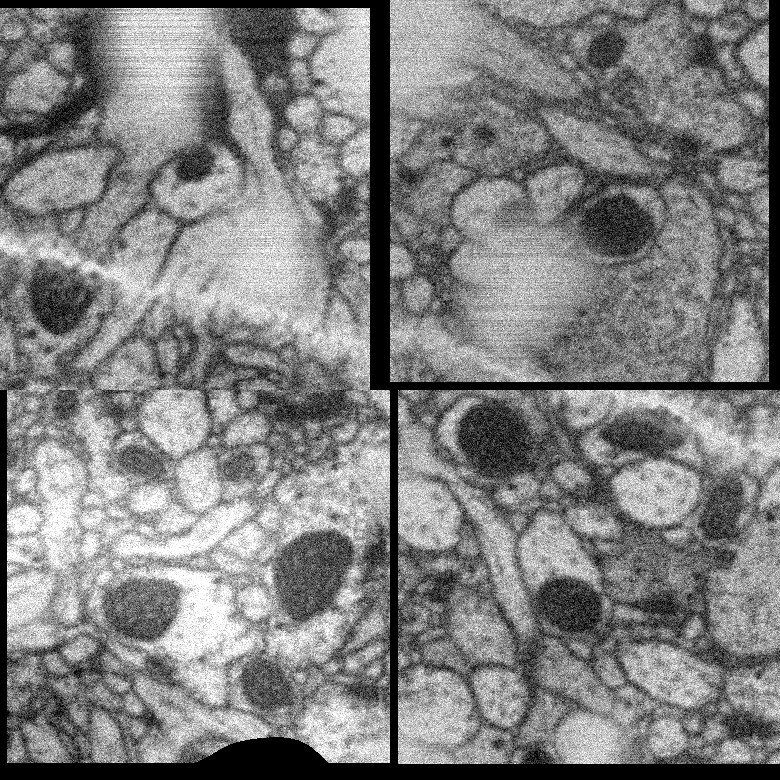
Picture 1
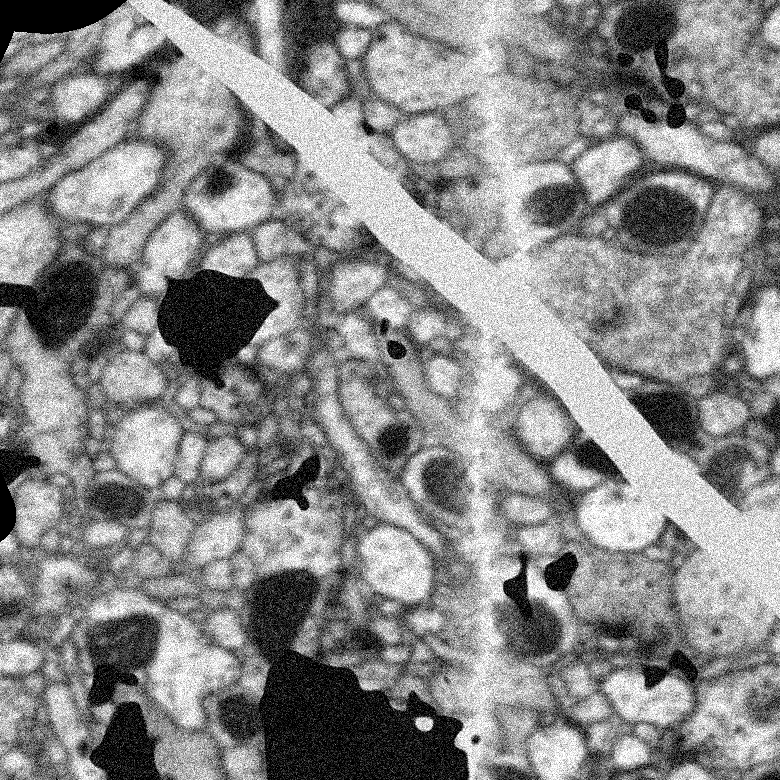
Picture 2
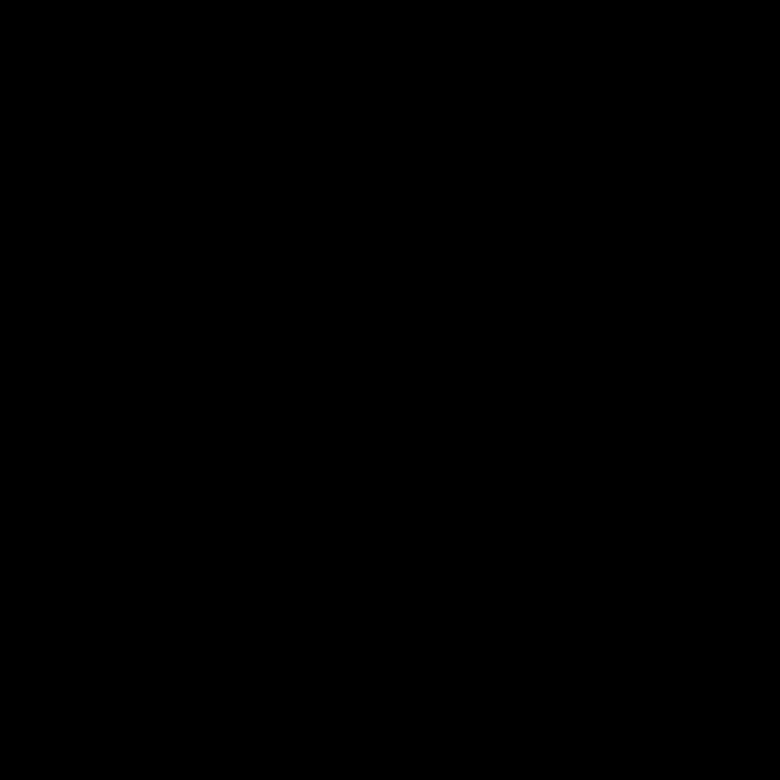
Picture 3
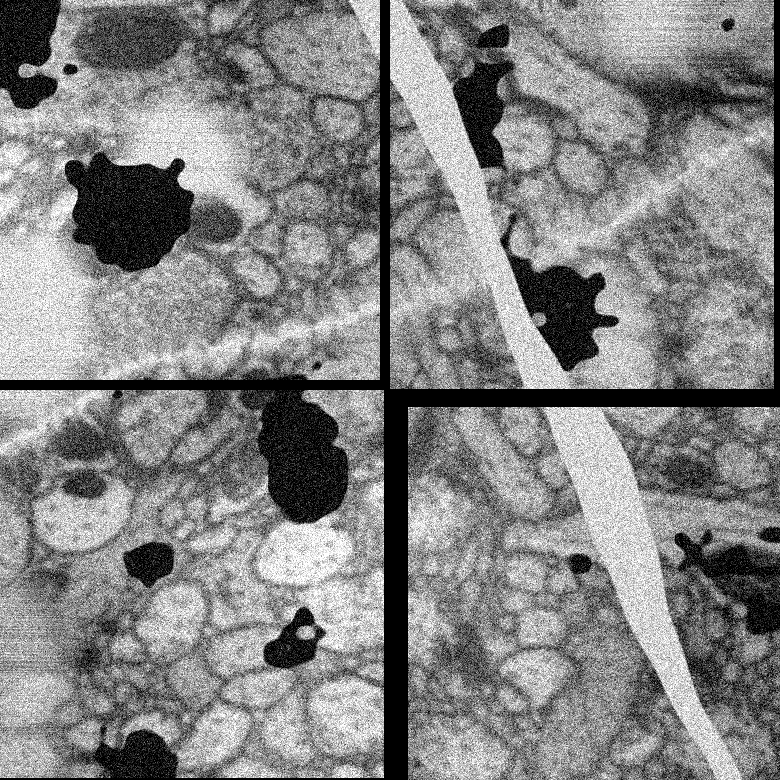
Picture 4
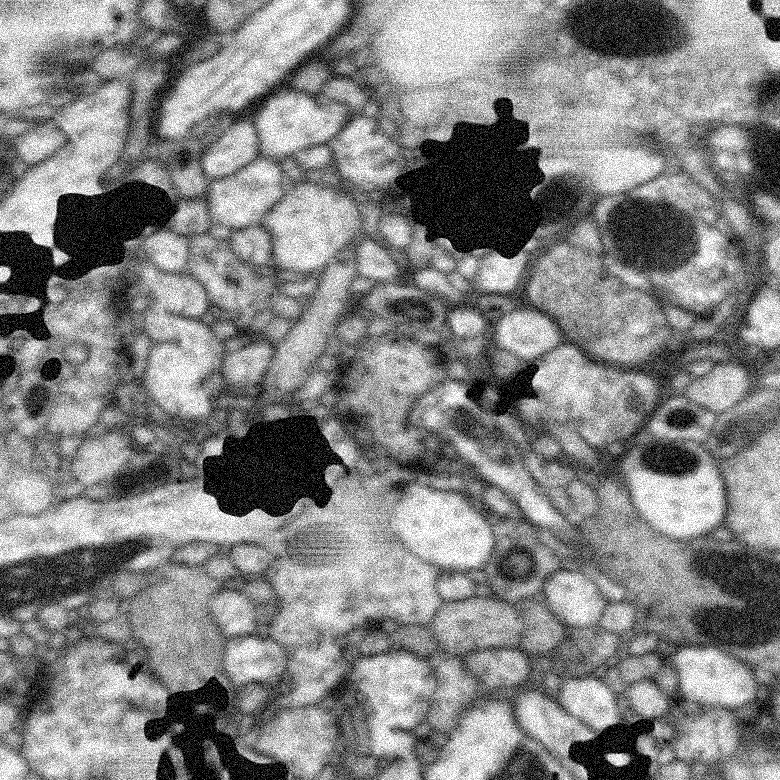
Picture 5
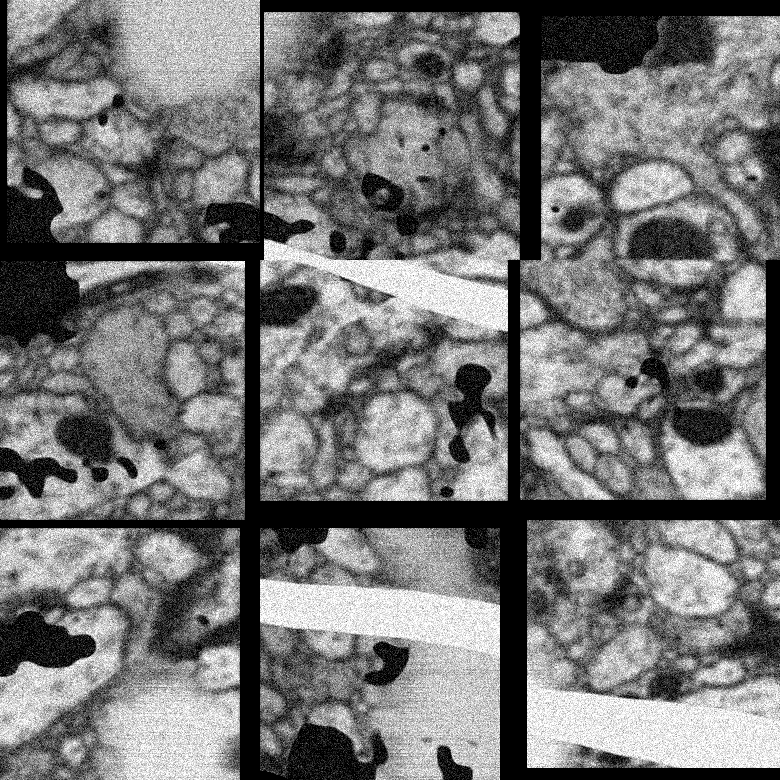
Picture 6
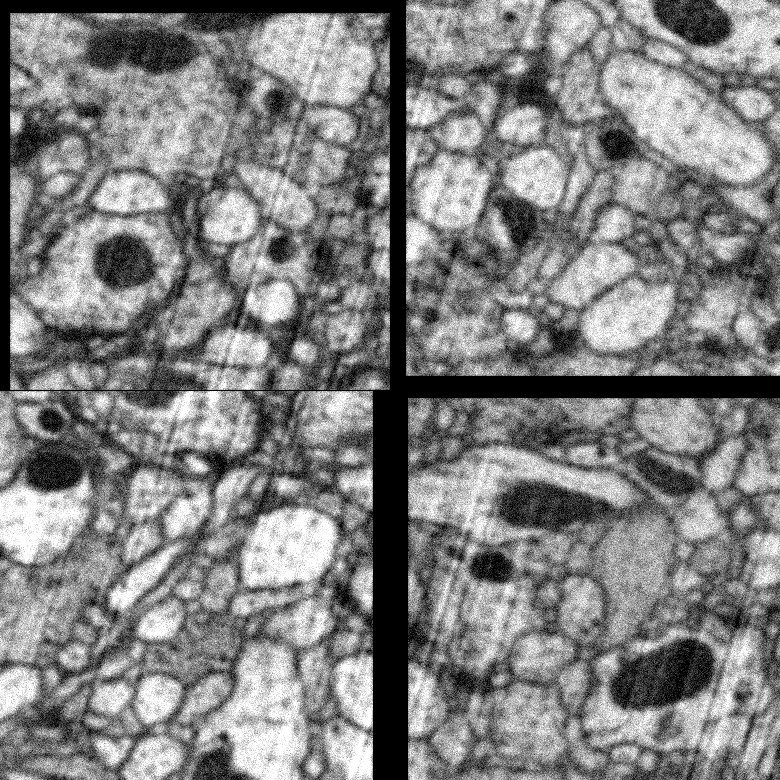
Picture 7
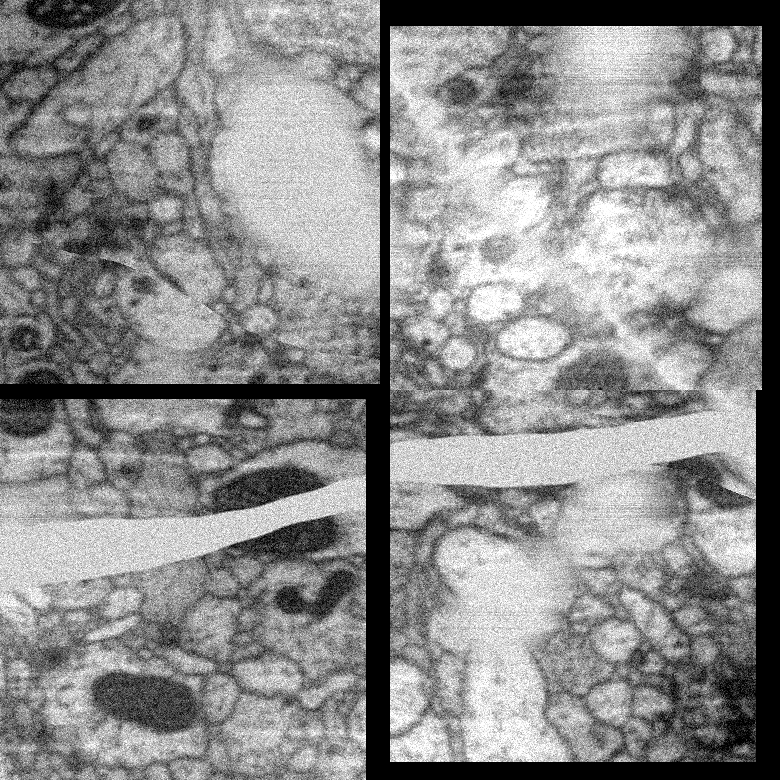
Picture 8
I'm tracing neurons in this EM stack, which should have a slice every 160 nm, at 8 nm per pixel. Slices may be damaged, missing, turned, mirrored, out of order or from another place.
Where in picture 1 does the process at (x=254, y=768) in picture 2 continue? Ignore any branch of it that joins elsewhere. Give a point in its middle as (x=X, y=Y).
(x=176, y=722)

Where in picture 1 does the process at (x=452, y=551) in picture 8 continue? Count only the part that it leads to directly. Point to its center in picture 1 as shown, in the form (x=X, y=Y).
(x=427, y=516)

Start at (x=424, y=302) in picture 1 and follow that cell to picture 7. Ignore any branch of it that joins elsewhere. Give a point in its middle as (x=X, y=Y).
(x=284, y=202)

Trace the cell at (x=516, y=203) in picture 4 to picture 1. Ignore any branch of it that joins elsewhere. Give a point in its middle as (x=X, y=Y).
(x=199, y=249)

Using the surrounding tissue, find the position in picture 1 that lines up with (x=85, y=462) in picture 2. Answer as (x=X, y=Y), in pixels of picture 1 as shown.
(x=118, y=420)

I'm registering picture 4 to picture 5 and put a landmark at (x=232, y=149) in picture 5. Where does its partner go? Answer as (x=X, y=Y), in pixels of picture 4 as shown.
(x=558, y=151)

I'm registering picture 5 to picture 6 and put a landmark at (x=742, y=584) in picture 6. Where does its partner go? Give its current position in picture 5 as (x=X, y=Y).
(x=221, y=336)

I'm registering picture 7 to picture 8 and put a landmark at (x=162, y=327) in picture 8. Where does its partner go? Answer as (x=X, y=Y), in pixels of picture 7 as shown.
(x=646, y=313)

